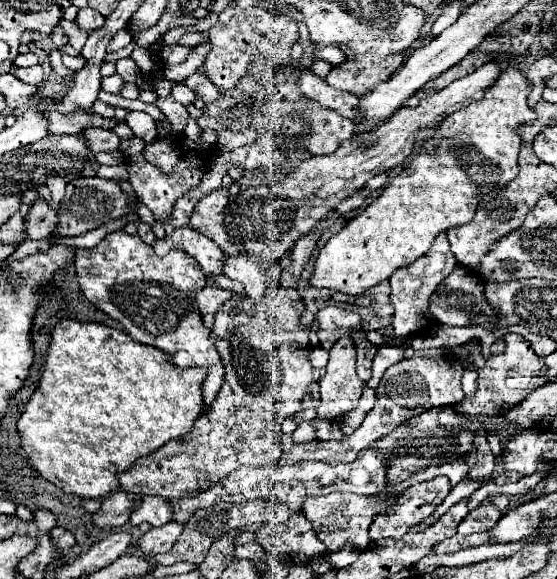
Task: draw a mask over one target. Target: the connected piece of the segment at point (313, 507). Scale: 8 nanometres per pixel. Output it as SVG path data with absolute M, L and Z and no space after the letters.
M329 493L329 495L319 497L319 499L307 499L307 503L303 505L303 513L311 521L313 531L317 533L317 539L325 543L327 555L341 551L345 545L351 545L357 551L365 551L369 545L367 531L369 531L369 525L373 523L375 513L391 507L391 503L395 503L395 499L397 497L391 497L389 501L379 503L375 499L375 495L363 497L363 495L353 495L353 493Z

